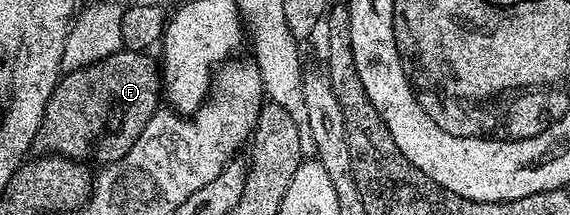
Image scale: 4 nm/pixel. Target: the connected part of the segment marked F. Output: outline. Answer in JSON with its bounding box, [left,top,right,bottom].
[32,49,160,161]

